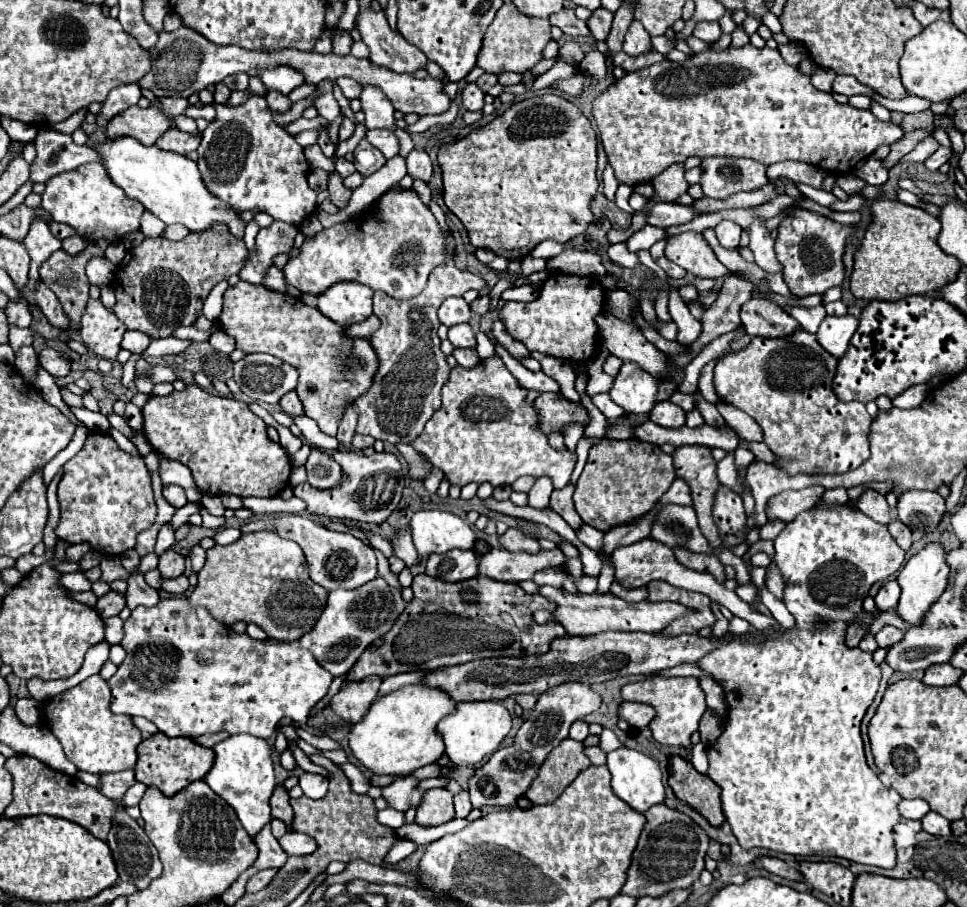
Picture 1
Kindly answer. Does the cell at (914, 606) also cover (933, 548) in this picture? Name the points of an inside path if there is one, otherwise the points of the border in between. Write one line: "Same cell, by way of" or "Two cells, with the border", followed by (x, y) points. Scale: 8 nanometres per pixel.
Same cell, by way of (930, 577)

